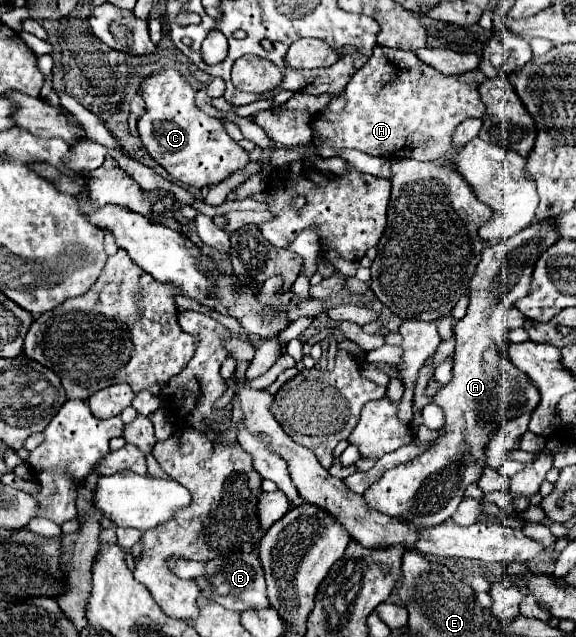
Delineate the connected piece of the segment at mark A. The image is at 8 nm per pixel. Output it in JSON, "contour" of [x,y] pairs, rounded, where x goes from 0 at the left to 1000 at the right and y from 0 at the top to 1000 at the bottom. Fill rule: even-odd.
{"contour":[[[943,347],[849,385],[839,394],[828,429],[814,447],[818,473],[811,495],[790,507],[786,595],[752,623],[773,645],[773,667],[762,673],[762,686],[748,695],[745,708],[734,708],[710,727],[675,736],[641,765],[630,780],[644,799],[675,812],[696,812],[727,827],[773,821],[793,802],[807,768],[835,752],[839,736],[845,733],[842,702],[856,686],[856,677],[870,673],[877,661],[894,658],[898,651],[929,645],[939,630],[936,611],[908,582],[898,582],[898,576],[884,570],[884,557],[877,557],[877,545],[884,545],[880,485],[918,460],[922,425],[932,403],[970,372],[960,350]],[[852,526],[863,526],[863,538],[856,538]]]}

